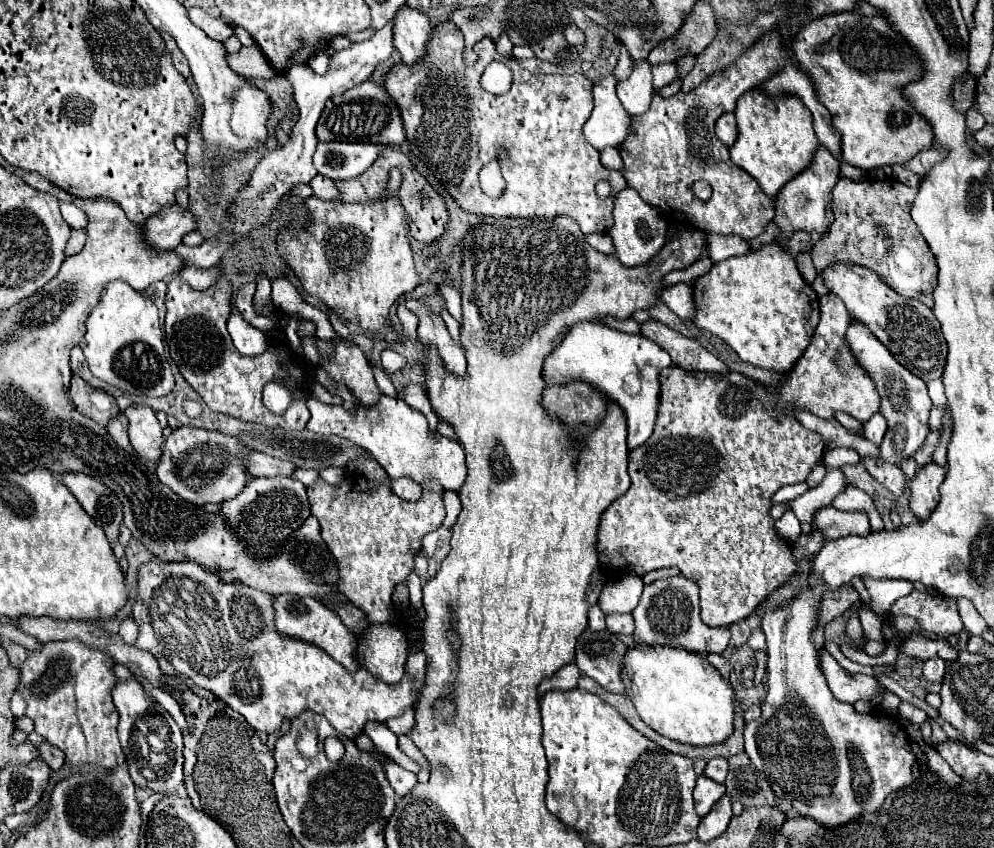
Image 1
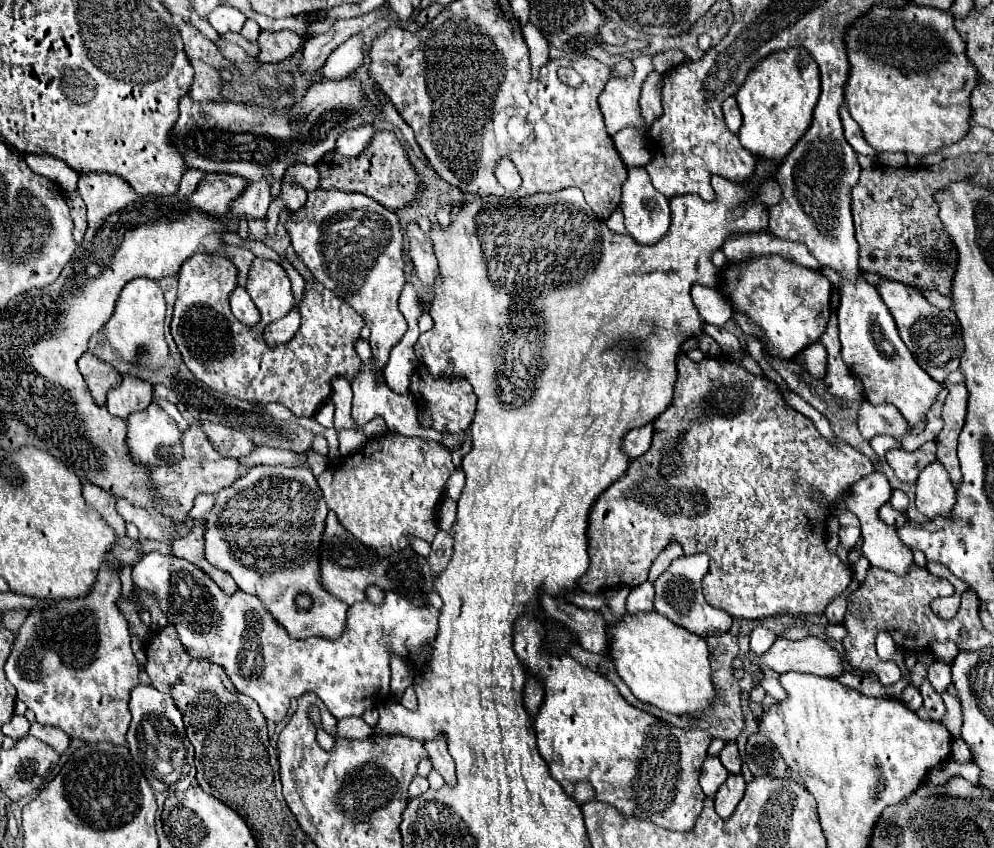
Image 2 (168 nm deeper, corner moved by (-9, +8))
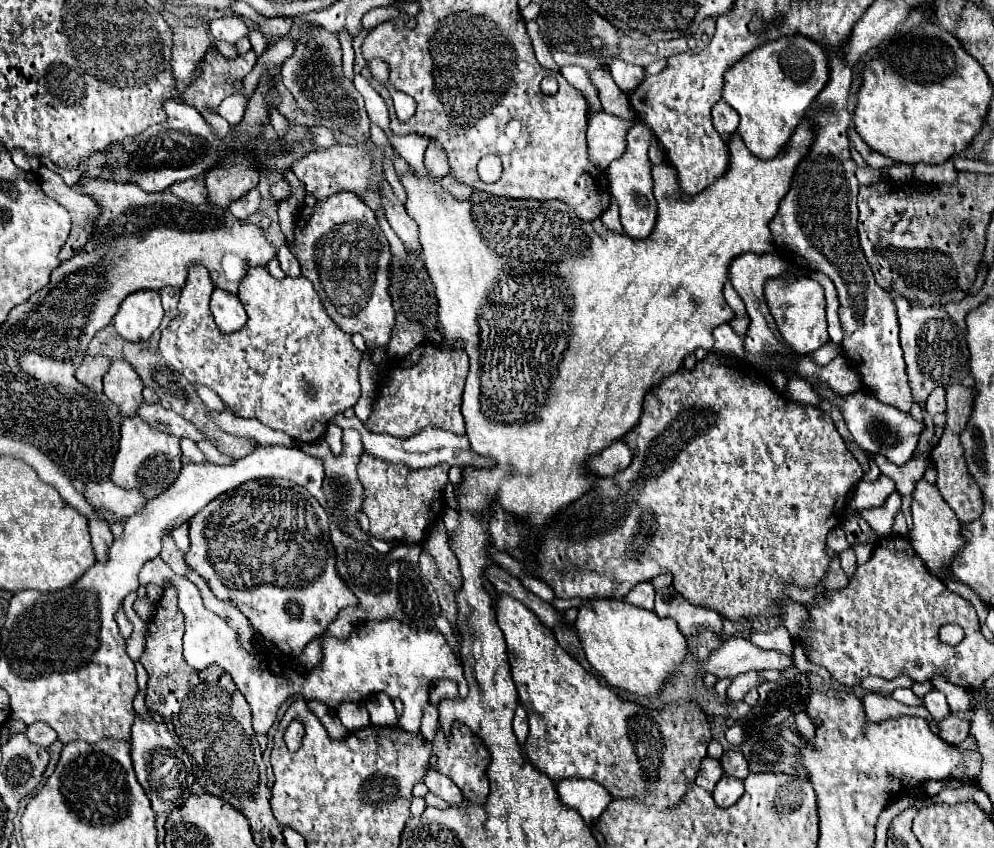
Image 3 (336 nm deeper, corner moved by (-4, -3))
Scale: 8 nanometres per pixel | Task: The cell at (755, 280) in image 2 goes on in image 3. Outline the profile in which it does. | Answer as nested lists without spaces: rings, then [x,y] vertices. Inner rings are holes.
[[[806,276],[794,278],[792,282],[784,278],[770,278],[764,284],[764,298],[784,344],[788,344],[794,354],[798,356],[812,354],[828,342],[826,314],[824,314],[824,306],[826,306],[824,288],[816,280],[806,278]]]

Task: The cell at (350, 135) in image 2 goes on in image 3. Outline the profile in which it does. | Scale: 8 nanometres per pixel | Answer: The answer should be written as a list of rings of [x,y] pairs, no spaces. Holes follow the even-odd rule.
[[[314,126],[314,128],[310,128],[310,132],[314,132],[314,142],[318,144],[318,148],[332,148],[338,144],[336,134],[324,126],[320,126],[320,128]]]

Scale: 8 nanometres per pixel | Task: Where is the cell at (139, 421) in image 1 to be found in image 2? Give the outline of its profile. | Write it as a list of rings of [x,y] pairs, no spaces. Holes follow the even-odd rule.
[[[151,403],[145,411],[131,413],[125,421],[127,421],[127,447],[133,453],[131,459],[135,463],[141,463],[145,467],[163,467],[175,465],[175,461],[183,457],[181,433],[177,429],[177,423],[157,403]]]

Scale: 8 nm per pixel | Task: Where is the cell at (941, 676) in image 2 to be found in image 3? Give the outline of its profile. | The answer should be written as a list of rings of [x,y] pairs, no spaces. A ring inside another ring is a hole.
[[[932,690],[924,696],[924,706],[928,708],[934,720],[944,720],[946,716],[950,716],[950,706],[946,702],[946,696],[938,690]]]

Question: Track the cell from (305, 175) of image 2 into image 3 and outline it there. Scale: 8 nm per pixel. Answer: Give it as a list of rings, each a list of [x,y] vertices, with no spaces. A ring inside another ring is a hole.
[[[286,178],[280,180],[280,182],[276,182],[274,188],[272,188],[272,196],[274,196],[278,202],[290,198],[290,194],[292,194],[292,186],[290,186],[290,182],[288,182]]]

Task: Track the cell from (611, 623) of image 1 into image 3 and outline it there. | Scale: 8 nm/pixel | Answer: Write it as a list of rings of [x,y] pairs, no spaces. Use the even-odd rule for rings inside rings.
[[[642,582],[638,584],[626,598],[624,602],[632,604],[632,606],[638,606],[638,608],[644,608],[644,610],[652,610],[654,608],[654,588],[650,582]]]

